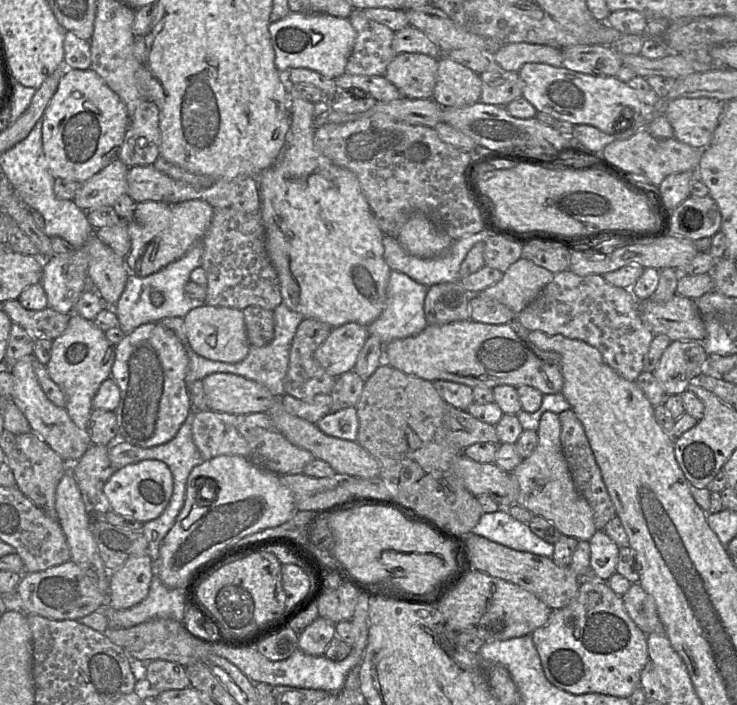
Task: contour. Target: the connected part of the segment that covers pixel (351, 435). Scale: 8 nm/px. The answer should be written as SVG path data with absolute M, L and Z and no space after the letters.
M355 407L330 413L319 420L316 425L328 436L357 442L359 424Z

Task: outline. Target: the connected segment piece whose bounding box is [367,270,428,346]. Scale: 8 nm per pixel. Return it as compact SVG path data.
M391 270L384 309L380 316L367 326L369 336L378 337L382 345L386 346L394 340L411 337L422 332L428 325L424 314L427 288L406 274Z

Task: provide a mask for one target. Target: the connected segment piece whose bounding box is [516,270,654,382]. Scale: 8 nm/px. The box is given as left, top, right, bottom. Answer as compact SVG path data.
M565 270L554 274L552 281L516 315L516 320L529 332L541 331L547 335L562 335L595 347L613 370L624 379L634 382L643 370L643 359L654 336L638 314L638 301L640 300L637 300L629 289L610 285L602 275L581 277Z

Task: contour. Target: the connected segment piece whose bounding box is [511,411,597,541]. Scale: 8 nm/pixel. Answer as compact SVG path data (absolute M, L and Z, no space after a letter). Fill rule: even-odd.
M546 411L542 414L537 430L538 443L534 451L511 472L519 485L518 504L533 515L551 522L562 535L579 541L589 541L597 528L587 500L578 492L562 451L559 416Z

